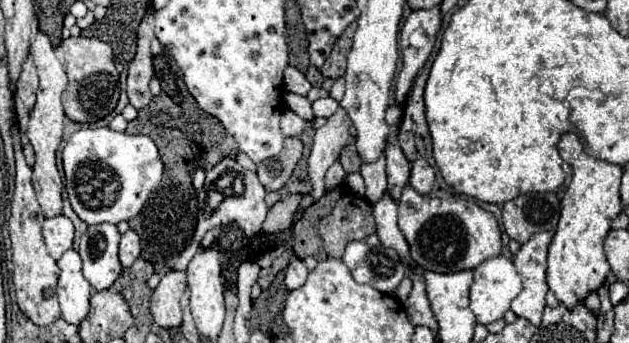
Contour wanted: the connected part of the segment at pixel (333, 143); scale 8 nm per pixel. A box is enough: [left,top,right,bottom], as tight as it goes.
[308,108,352,200]

